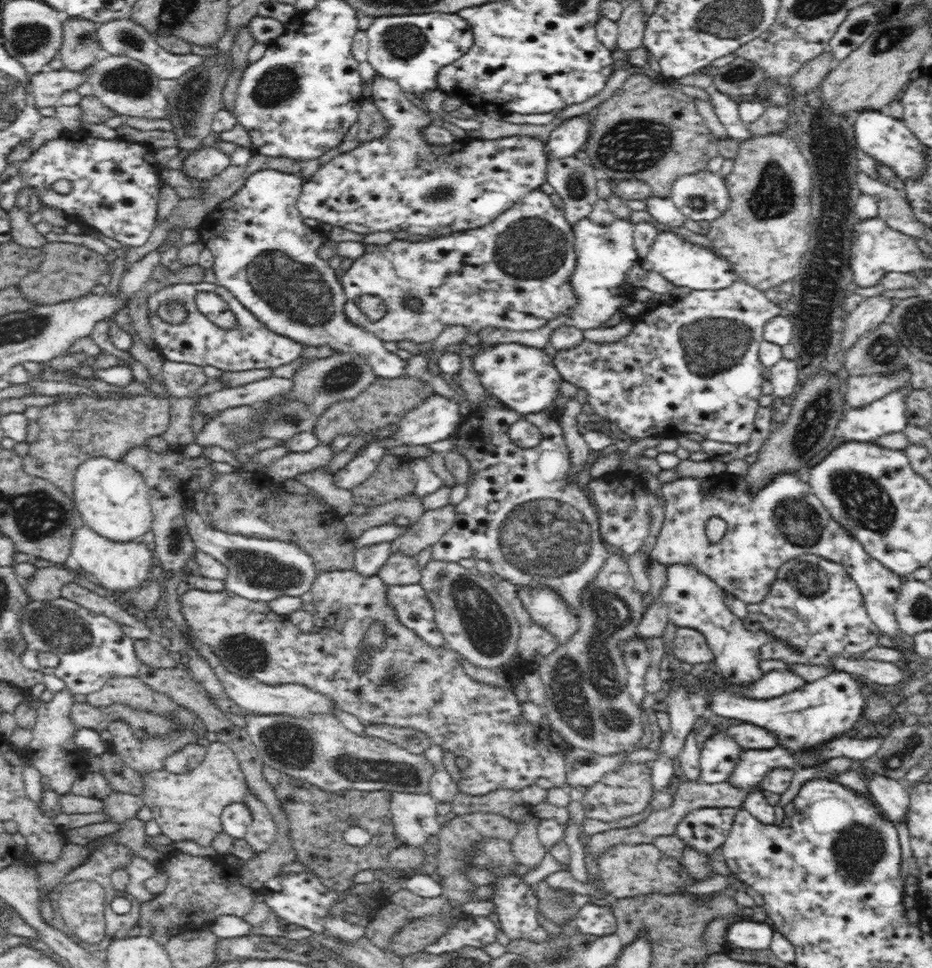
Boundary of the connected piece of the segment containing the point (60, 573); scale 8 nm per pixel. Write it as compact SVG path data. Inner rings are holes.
M59 565L57 567L36 568L32 578L26 578L22 583L27 588L27 594L34 601L52 601L60 597L64 586L74 582L80 572L71 571Z

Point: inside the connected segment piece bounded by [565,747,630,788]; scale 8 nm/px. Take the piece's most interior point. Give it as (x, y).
(583, 768)

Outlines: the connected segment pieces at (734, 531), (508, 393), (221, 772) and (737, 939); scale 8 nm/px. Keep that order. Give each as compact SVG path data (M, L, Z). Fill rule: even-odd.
M728 472L704 479L682 477L664 483L661 487L664 497L664 524L652 548L650 560L656 560L664 565L674 563L694 565L712 581L718 583L724 591L750 605L763 602L770 594L778 569L784 562L803 555L818 555L844 566L863 595L865 608L872 623L879 629L881 635L902 644L903 633L895 620L893 605L898 598L898 591L902 588L904 578L872 558L856 538L832 518L809 483L800 480L796 472L780 473L757 491L750 491L748 486L750 483L744 475L732 475ZM712 516L722 518L727 524L722 540L717 543L710 543L704 534L705 522Z
M518 343L497 344L482 351L478 351L471 360L474 370L478 373L479 379L486 391L488 391L490 395L494 395L503 405L506 405L521 415L526 416L546 410L559 395L563 376L555 367L553 357L548 355L543 349L537 349Z
M220 741L207 746L205 759L189 773L174 774L162 768L140 775L143 782L143 793L140 797L143 803L152 810L153 818L159 824L161 832L176 842L191 840L200 846L211 846L216 835L223 832L221 825L223 808L230 803L243 802L243 798L248 794L247 782L235 752Z
M764 918L742 921L731 924L725 932L727 944L733 948L744 950L768 950L772 942L774 930Z

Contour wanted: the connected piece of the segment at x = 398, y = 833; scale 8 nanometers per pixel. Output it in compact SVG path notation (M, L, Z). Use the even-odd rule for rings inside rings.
M393 791L390 796L389 812L392 814L394 834L402 845L422 847L428 840L428 834L422 828L418 816L436 814L438 802L432 793L409 793Z

